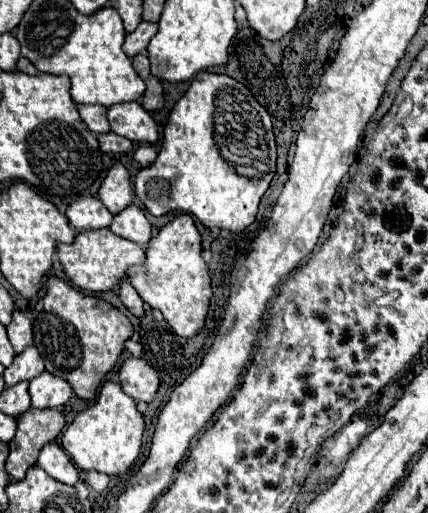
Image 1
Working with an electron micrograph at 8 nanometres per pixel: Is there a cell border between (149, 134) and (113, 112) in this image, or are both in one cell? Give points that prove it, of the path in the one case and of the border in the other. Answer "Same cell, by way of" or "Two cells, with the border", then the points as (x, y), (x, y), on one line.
Same cell, by way of (145, 116)

